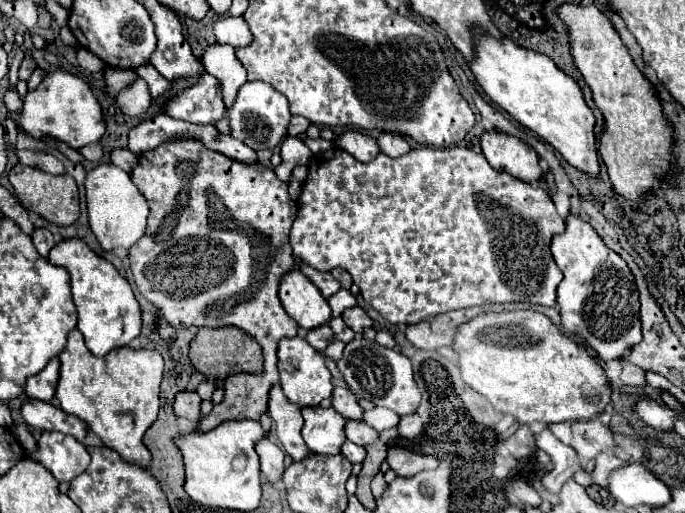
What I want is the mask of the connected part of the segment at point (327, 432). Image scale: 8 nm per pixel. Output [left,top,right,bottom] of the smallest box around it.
[301,406,347,454]

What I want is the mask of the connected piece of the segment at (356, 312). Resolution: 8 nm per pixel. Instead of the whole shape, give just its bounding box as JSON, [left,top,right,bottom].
[343,306,373,334]

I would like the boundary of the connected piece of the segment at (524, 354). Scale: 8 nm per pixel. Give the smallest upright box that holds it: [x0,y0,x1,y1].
[453,310,611,424]

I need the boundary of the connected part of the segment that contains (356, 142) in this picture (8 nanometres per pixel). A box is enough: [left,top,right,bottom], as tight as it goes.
[333,130,379,162]

